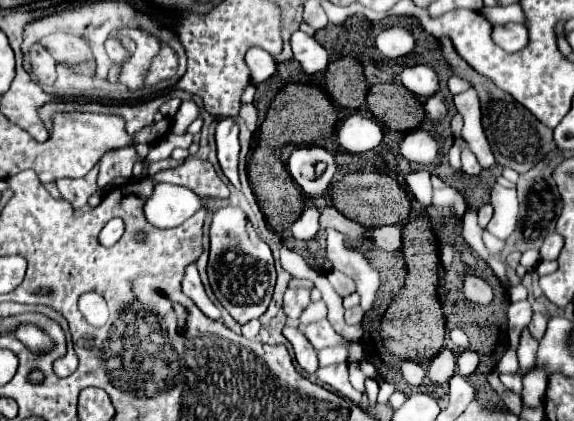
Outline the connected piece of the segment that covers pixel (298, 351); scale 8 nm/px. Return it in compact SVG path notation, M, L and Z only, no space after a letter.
M285 326L283 336L291 342L293 352L295 352L295 360L299 362L299 366L307 374L313 374L317 370L317 352L311 346L311 342L307 340L307 336L297 326Z

